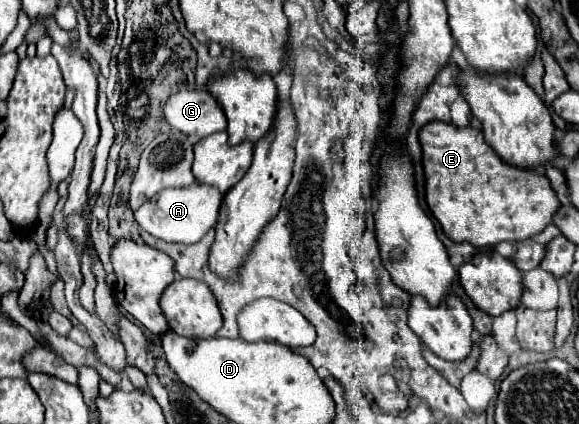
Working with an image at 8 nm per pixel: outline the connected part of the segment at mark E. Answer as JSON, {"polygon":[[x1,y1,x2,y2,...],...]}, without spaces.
{"polygon":[[430,122,430,126,422,126,418,132,418,140,422,146,422,166,424,166,424,198,434,214,434,218,442,224,444,234,452,242,470,242,476,248,494,246,498,242,520,242,530,238,532,234,542,232,550,222,554,212,560,208,560,202,550,188,550,180,536,170,520,170,510,164,504,164,496,158,494,150,486,144,482,130,472,126,460,128,448,122]]}

